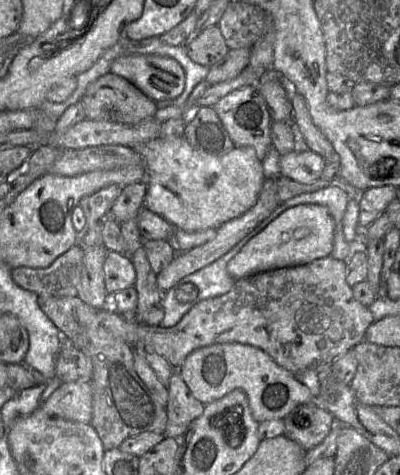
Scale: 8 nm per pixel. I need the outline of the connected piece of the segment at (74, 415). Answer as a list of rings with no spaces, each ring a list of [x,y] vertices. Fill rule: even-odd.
[[[91,382],[62,383],[42,409],[53,417],[90,424],[93,414]]]

